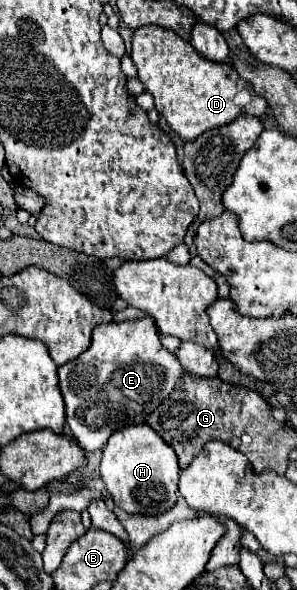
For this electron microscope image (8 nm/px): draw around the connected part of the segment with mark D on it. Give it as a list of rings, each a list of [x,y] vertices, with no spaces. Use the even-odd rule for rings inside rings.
[[[144,25],[136,29],[130,57],[138,69],[144,89],[154,95],[158,113],[164,115],[166,123],[184,141],[194,141],[208,129],[228,125],[241,113],[260,117],[268,107],[266,99],[256,95],[248,87],[250,83],[244,81],[228,61],[216,63],[204,59],[186,39],[170,29],[158,25]]]

